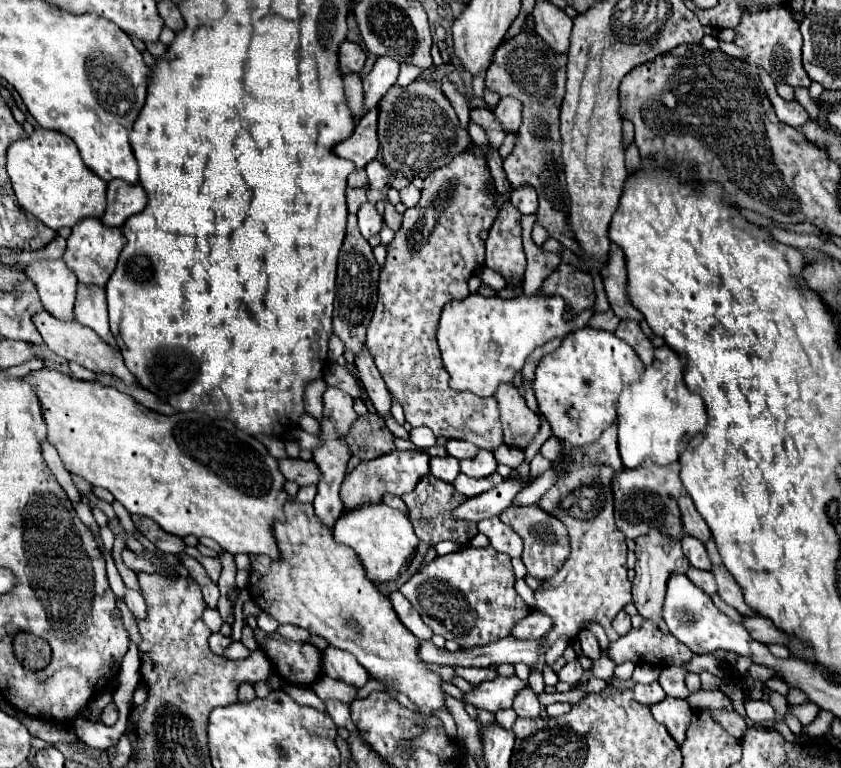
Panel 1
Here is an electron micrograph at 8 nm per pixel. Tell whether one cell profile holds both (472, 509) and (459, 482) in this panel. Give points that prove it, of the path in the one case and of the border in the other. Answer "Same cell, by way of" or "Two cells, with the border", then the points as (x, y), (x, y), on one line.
Two cells, with the border (468, 499), (484, 494), (487, 490), (492, 490), (495, 486), (501, 485), (504, 479)

